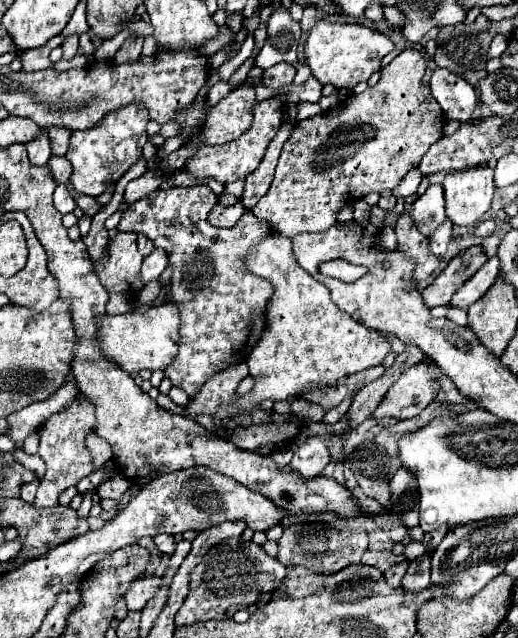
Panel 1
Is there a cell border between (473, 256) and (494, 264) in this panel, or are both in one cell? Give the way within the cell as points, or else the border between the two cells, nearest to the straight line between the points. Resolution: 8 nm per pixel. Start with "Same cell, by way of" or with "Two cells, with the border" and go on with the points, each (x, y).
Two cells, with the border (449, 306), (454, 293), (466, 281), (469, 281), (486, 264), (489, 258)

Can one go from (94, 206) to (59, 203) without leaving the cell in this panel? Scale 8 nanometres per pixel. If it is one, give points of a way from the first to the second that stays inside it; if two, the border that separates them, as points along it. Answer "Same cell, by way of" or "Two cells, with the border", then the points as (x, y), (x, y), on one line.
Two cells, with the border (67, 184), (67, 188), (69, 189), (70, 195), (72, 195), (72, 197), (74, 197), (74, 199), (76, 200), (77, 206)

